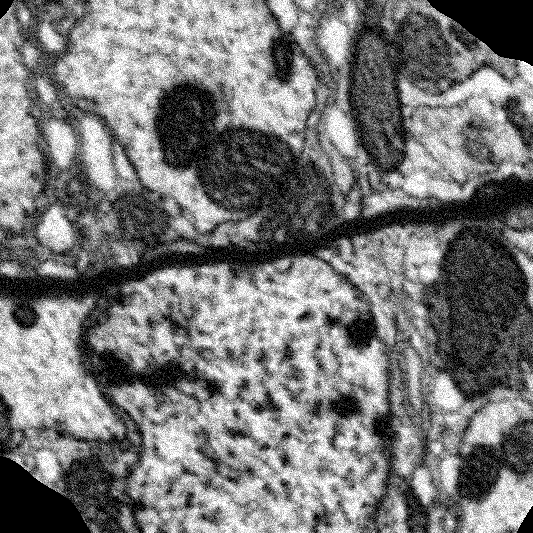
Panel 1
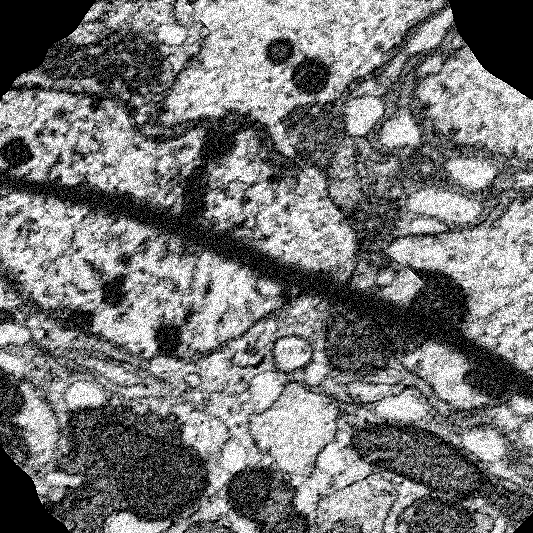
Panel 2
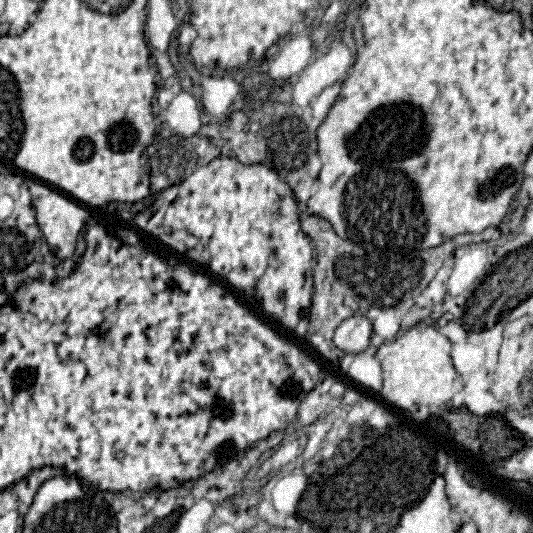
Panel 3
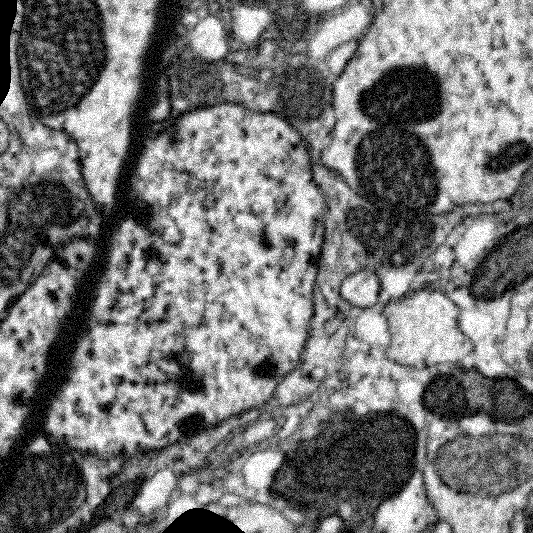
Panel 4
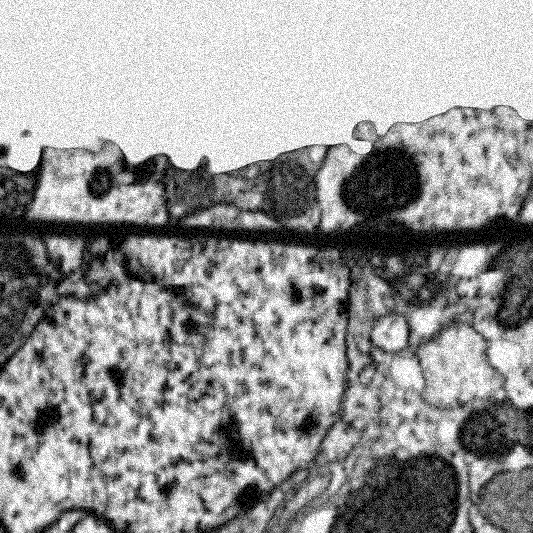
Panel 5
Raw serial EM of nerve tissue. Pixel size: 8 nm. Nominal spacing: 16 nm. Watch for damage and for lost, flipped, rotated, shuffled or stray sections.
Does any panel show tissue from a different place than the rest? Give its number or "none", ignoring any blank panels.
none

